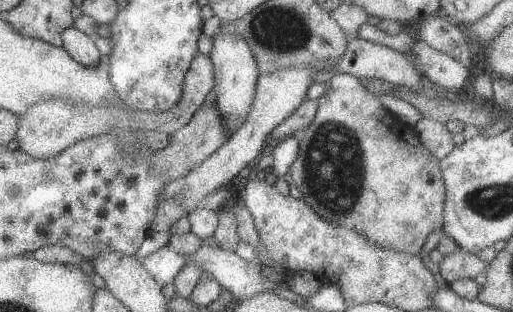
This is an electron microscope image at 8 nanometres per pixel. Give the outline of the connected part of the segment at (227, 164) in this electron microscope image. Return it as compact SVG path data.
M285 69L285 71L275 71L271 75L257 75L253 101L249 105L245 121L216 151L213 151L198 167L191 169L183 177L185 187L179 195L175 195L175 202L187 212L193 209L194 205L199 203L205 195L237 180L239 171L254 164L259 157L260 149L265 145L273 127L289 117L306 99L306 95L312 95L313 73L315 69Z

